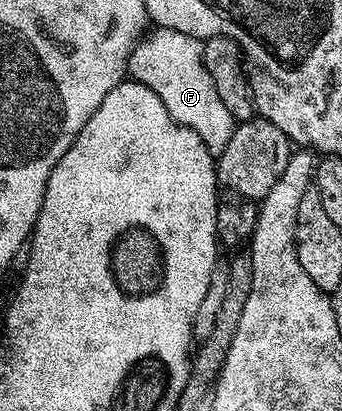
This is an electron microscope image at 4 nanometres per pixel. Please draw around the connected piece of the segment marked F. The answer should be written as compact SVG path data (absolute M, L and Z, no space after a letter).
M157 27L135 45L127 71L132 82L147 85L147 89L151 89L151 93L155 93L159 101L163 101L167 113L171 113L176 123L190 127L207 150L219 153L227 145L227 141L231 141L235 121L227 105L223 105L219 93L215 93L215 81L211 81L211 73L207 73L201 56L202 46L202 40L187 33Z

